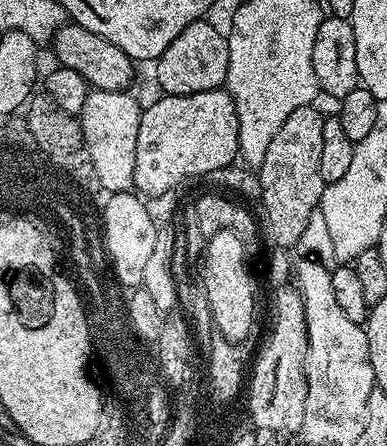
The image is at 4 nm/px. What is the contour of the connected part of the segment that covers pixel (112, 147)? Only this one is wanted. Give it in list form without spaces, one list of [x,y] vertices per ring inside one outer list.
[[[90,90],[80,116],[84,145],[92,161],[94,178],[106,193],[129,191],[134,187],[135,151],[143,108],[125,91]]]

